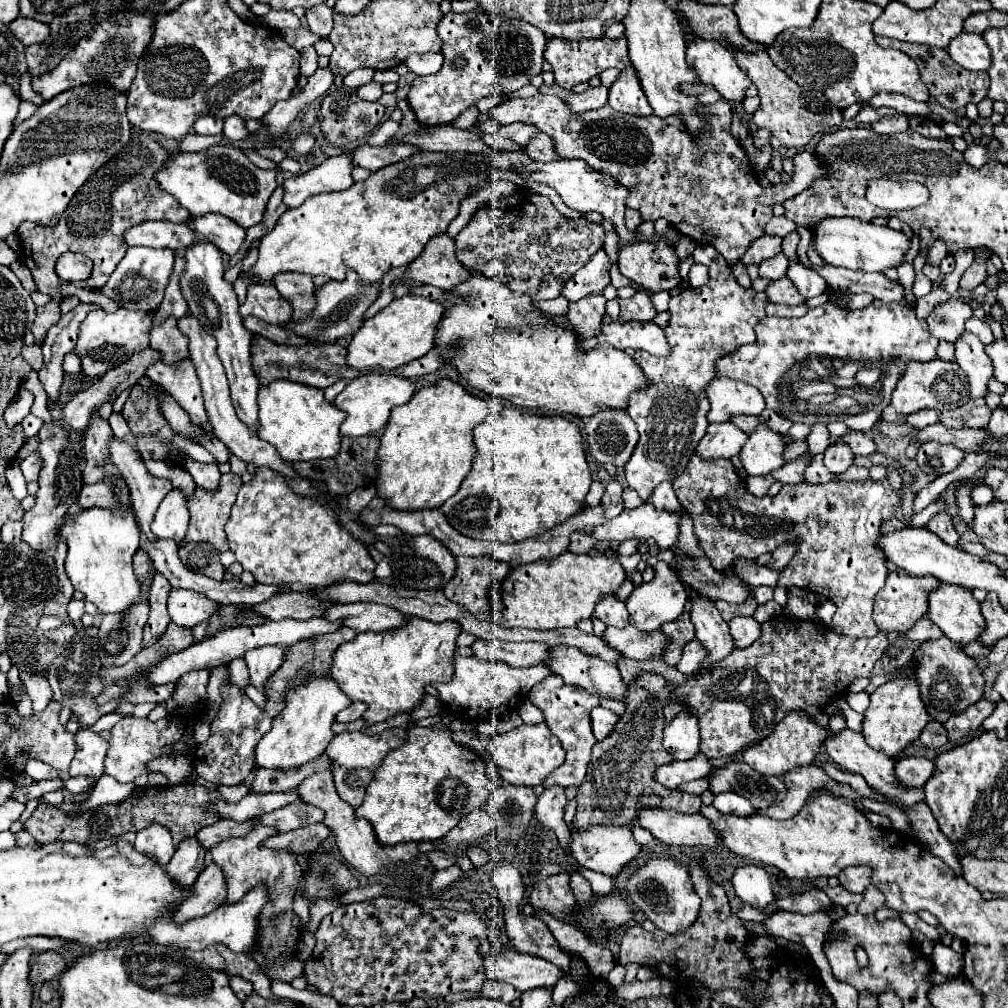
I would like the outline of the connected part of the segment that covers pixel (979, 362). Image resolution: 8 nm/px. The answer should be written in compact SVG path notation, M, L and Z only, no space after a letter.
M963 332L955 340L955 362L969 376L971 398L983 398L987 394L987 382L993 376L993 364L989 356L985 356L985 346L975 334Z

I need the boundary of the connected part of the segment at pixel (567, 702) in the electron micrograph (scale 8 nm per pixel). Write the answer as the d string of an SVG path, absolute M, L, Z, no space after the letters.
M551 674L547 680L543 680L541 684L531 688L529 700L537 708L543 710L549 730L559 738L559 742L563 744L563 748L567 752L565 762L553 774L547 776L543 786L547 786L547 788L553 786L553 784L559 784L563 788L573 786L573 784L579 786L583 782L583 778L585 778L587 764L591 760L591 748L597 742L593 732L591 732L591 728L589 728L589 712L591 712L591 708L599 706L599 698L595 694L591 694L591 692L585 692L579 686L567 686L559 676Z

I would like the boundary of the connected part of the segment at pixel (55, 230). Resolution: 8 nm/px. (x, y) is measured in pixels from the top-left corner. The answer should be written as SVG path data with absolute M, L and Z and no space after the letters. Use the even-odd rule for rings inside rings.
M137 136L137 140L131 140L105 168L97 170L77 192L65 214L61 216L57 226L43 228L33 222L23 222L17 230L19 242L21 242L21 260L27 264L27 268L33 274L33 280L37 284L39 292L49 294L53 300L45 306L37 308L35 322L31 326L33 336L43 342L47 330L57 324L61 318L59 302L61 294L57 290L59 283L64 282L55 274L55 262L65 252L81 252L93 261L93 269L90 277L77 286L83 288L99 289L113 274L121 258L125 256L125 242L123 234L135 224L147 222L147 220L179 220L185 222L189 218L189 212L177 204L169 192L161 190L155 182L155 174L165 166L167 152L163 144L151 136ZM155 184L155 186L153 186Z

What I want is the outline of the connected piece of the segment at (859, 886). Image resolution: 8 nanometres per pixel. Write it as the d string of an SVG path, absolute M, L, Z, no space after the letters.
M865 864L849 866L849 868L841 870L841 874L839 874L839 884L841 884L843 888L847 888L849 892L863 894L865 888L871 884L871 872L873 872L873 868L871 868L871 866L865 866Z

